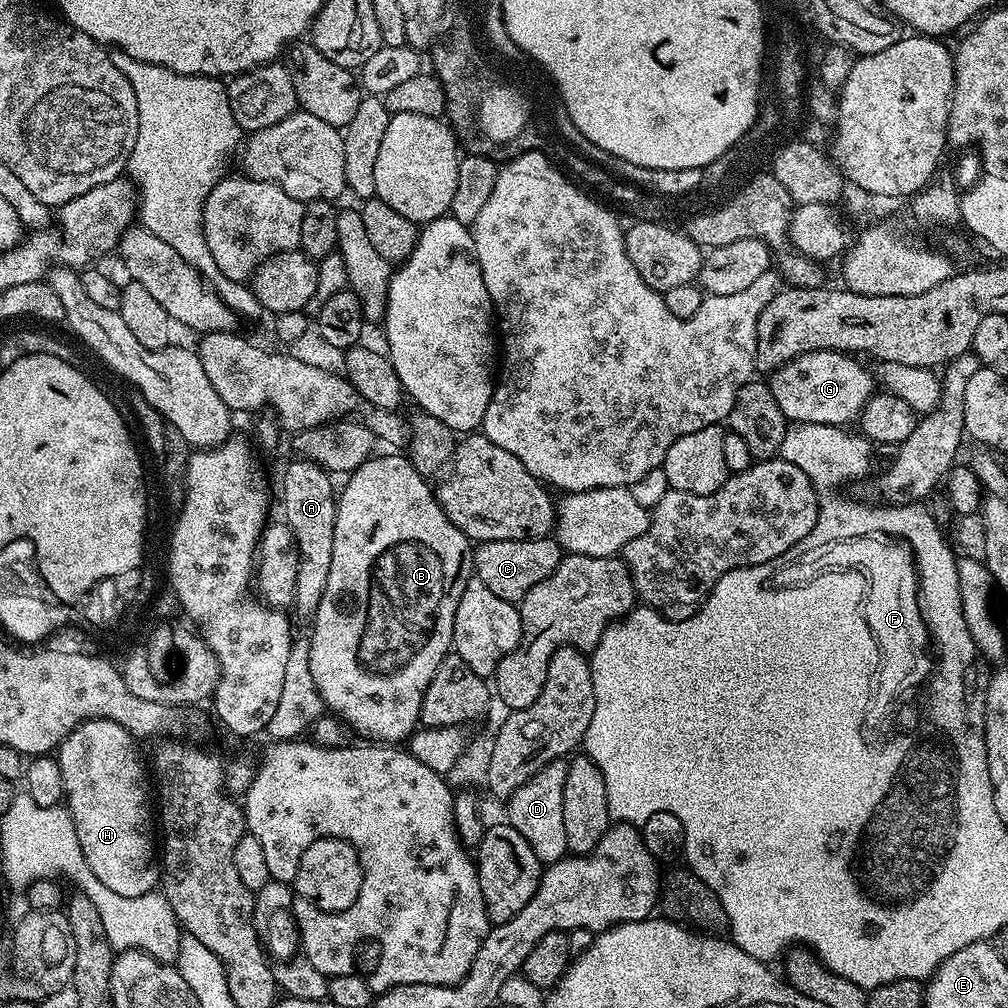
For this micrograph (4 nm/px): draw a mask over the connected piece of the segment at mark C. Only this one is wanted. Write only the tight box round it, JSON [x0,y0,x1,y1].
[472,539,562,602]

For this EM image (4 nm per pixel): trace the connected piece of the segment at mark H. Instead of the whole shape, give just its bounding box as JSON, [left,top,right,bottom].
[58,720,158,898]

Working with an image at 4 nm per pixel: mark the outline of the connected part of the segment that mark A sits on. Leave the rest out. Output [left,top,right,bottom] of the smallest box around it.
[280,458,337,618]

